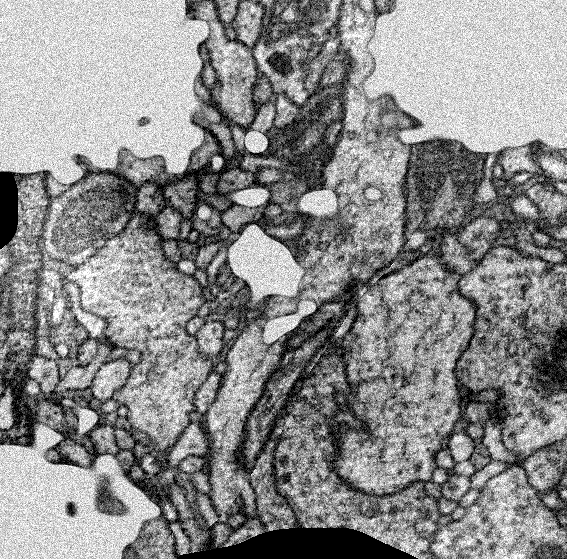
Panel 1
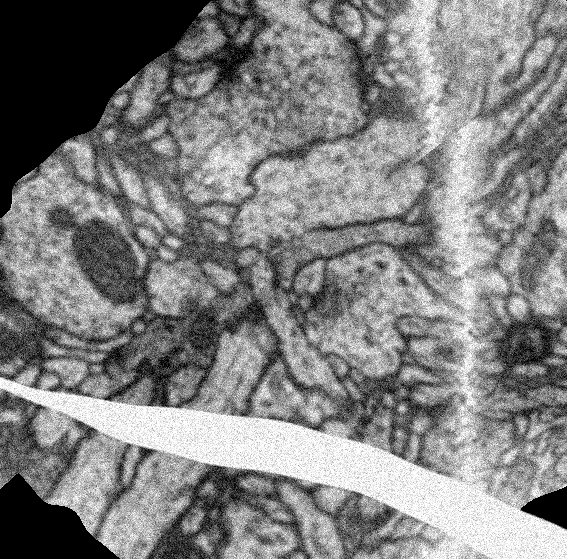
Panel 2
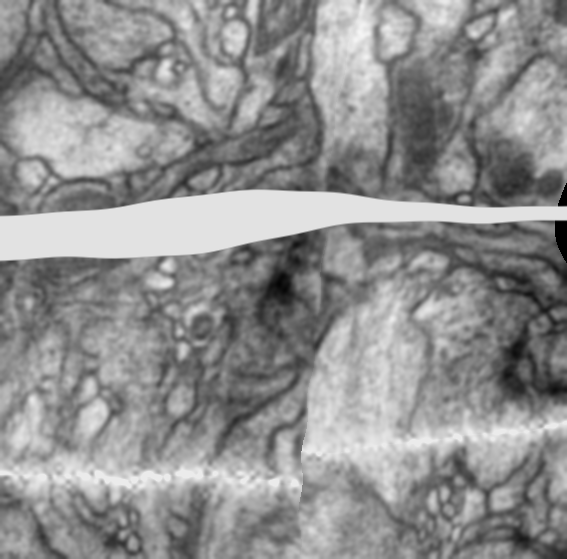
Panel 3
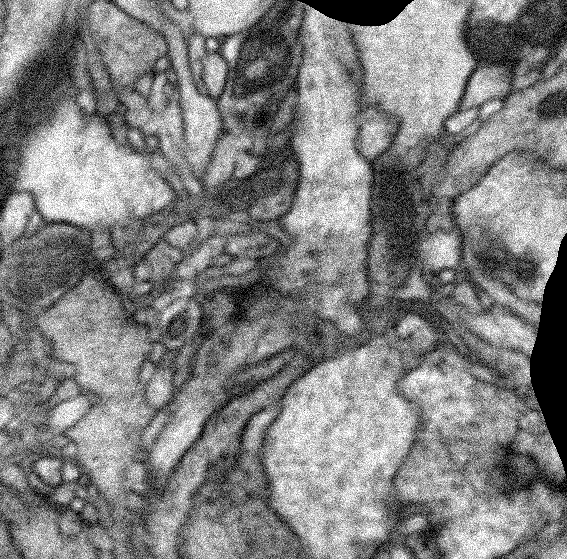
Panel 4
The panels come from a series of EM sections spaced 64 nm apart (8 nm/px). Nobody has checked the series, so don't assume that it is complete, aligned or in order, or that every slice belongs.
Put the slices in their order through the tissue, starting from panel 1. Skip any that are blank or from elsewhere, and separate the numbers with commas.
1, 4, 3, 2

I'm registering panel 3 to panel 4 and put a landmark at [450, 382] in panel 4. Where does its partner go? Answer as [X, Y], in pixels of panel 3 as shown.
[460, 301]

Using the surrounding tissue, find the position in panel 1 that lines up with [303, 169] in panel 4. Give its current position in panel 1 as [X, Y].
[346, 118]

